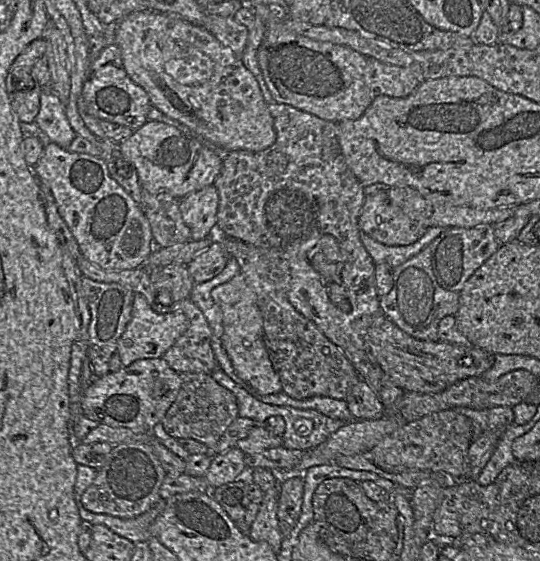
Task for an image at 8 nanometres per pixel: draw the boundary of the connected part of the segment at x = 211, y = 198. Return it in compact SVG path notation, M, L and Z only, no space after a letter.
M214 185L179 200L179 210L189 230L190 240L200 241L217 231L218 204L219 194Z

